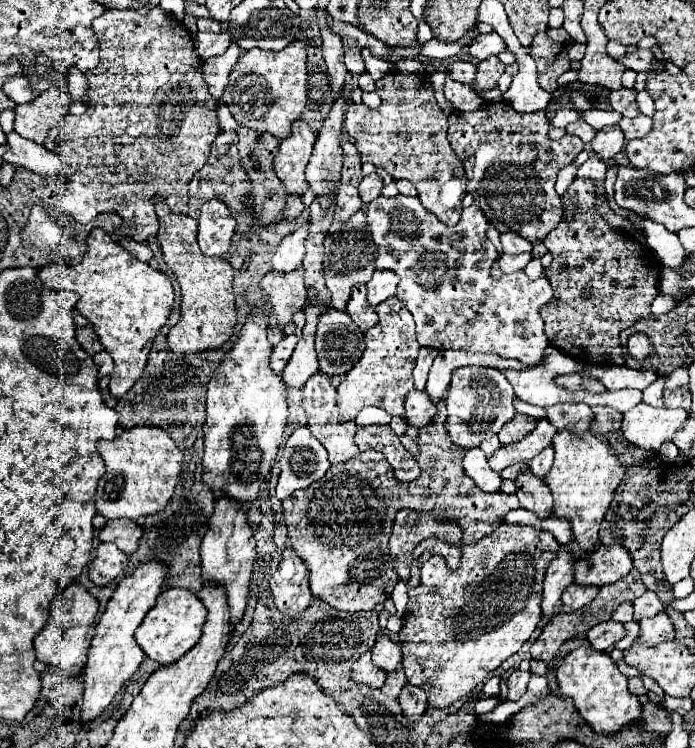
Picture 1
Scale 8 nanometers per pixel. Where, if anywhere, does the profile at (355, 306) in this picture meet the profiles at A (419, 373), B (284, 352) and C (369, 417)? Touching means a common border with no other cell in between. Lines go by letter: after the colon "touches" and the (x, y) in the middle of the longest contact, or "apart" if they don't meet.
A: apart
B: apart
C: apart

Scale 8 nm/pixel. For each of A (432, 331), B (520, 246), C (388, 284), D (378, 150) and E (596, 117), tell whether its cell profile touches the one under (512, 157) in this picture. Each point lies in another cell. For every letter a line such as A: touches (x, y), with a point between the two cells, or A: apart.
A: touches (482, 213)
B: touches (518, 234)
C: apart
D: touches (456, 154)
E: apart

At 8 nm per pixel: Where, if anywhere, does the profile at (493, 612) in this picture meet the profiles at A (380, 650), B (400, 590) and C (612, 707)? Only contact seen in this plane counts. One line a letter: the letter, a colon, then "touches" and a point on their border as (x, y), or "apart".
A: touches (401, 651)
B: touches (407, 601)
C: apart

